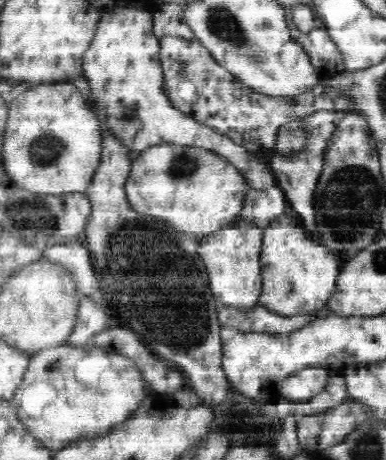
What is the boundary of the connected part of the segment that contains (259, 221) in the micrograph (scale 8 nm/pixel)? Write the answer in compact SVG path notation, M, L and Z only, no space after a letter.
M277 185L256 190L249 188L243 196L240 218L266 228L287 209L286 193Z

